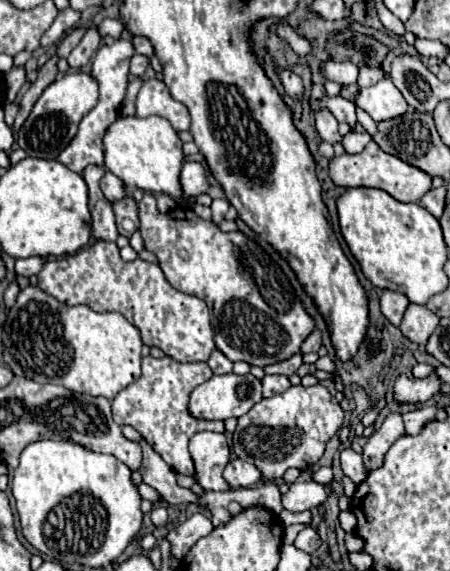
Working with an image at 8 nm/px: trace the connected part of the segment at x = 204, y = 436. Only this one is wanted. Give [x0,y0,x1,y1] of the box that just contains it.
[189,432,231,490]

